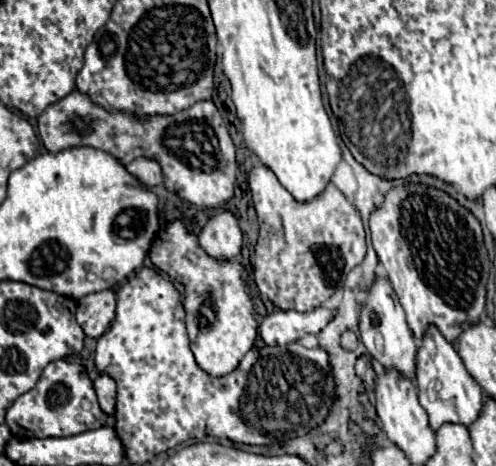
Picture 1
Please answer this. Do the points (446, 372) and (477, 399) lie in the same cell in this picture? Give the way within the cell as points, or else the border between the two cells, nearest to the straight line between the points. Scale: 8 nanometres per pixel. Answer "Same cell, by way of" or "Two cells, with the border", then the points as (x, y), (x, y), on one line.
Same cell, by way of (468, 384)

